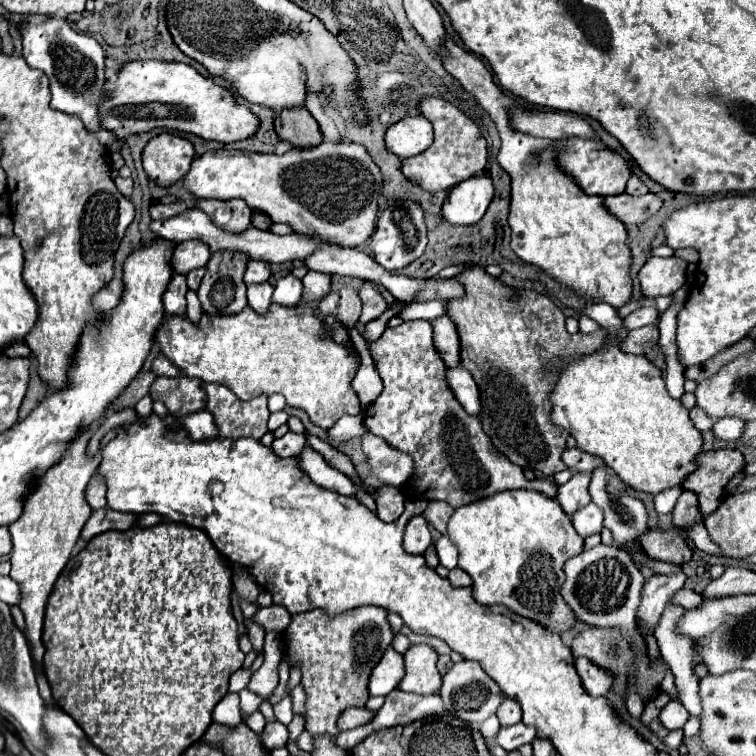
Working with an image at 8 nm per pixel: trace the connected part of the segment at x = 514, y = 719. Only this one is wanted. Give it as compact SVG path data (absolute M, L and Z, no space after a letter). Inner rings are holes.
M506 698L506 700L500 704L500 708L498 708L496 716L500 718L500 724L502 724L502 726L512 726L512 724L518 724L518 722L522 722L520 704L516 704L516 700Z

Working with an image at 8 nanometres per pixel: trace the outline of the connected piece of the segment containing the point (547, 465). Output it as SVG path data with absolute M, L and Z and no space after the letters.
M472 266L464 274L458 274L460 282L466 286L466 298L462 300L450 300L448 302L448 316L458 326L460 342L462 342L462 366L474 376L480 394L482 394L482 424L484 432L490 436L492 444L504 452L514 464L522 468L530 468L538 474L552 476L560 470L564 470L564 462L560 460L568 432L564 428L558 428L550 420L550 398L548 392L554 384L554 376L550 372L544 372L544 362L552 356L568 356L578 358L586 356L588 352L596 352L604 346L608 332L604 328L598 328L592 334L568 334L564 328L564 314L562 310L544 294L522 290L518 302L510 302L508 296L512 288L506 288L498 278L492 278L484 272L480 266Z

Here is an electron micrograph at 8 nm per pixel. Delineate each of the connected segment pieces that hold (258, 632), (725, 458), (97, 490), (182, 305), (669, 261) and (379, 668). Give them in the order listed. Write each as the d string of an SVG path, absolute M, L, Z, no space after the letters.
M246 620L246 626L248 626L248 638L252 642L252 648L256 654L262 654L262 648L264 648L264 628L254 624L252 620Z
M738 450L702 452L696 456L696 470L684 478L682 488L698 494L702 512L712 512L718 508L728 480L740 470L744 470L744 458Z
M96 474L92 476L88 488L86 488L86 502L92 506L92 510L98 510L98 508L106 508L106 486L104 486L104 480L98 478Z
M174 274L170 286L168 286L166 294L164 294L164 310L166 310L166 316L184 314L186 312L186 292L188 292L186 276L184 274Z
M652 256L642 266L638 278L646 298L670 296L680 286L686 284L686 262L672 256L672 258L658 258Z
M392 646L384 652L380 662L374 666L370 674L368 690L372 696L388 696L394 688L398 688L400 680L404 678L404 660Z

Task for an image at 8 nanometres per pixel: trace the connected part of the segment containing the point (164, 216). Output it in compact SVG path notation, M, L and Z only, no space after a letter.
M172 202L172 204L154 204L150 208L150 216L154 220L168 220L170 216L178 216L178 212L188 210L188 206L184 202Z

